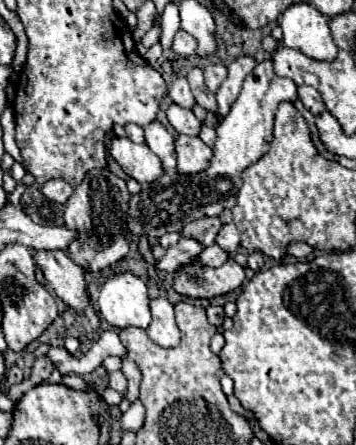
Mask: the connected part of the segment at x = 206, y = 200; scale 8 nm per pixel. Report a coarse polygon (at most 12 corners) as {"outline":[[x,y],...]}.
{"outline":[[263,60],[217,126],[211,166],[131,196],[131,234],[161,238],[233,208],[297,86]]}

